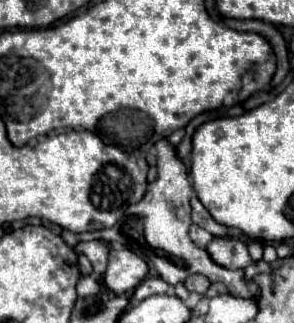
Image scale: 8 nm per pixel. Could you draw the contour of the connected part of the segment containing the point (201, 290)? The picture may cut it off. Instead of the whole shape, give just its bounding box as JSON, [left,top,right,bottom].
[184,275,210,295]

